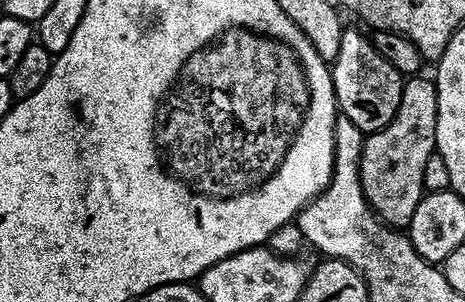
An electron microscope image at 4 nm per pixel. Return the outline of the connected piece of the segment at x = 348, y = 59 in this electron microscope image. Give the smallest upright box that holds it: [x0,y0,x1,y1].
[331,27,405,133]

